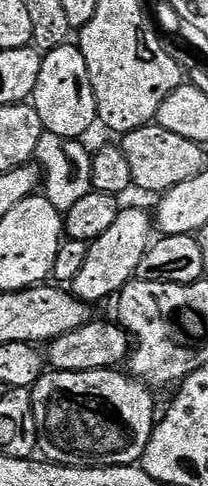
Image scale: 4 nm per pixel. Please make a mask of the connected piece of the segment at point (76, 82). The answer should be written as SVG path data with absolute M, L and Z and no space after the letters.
M66 44L48 51L42 57L39 76L31 105L39 112L42 127L48 133L64 138L84 139L85 133L97 122L97 105L91 88L91 80L80 49L76 45Z

